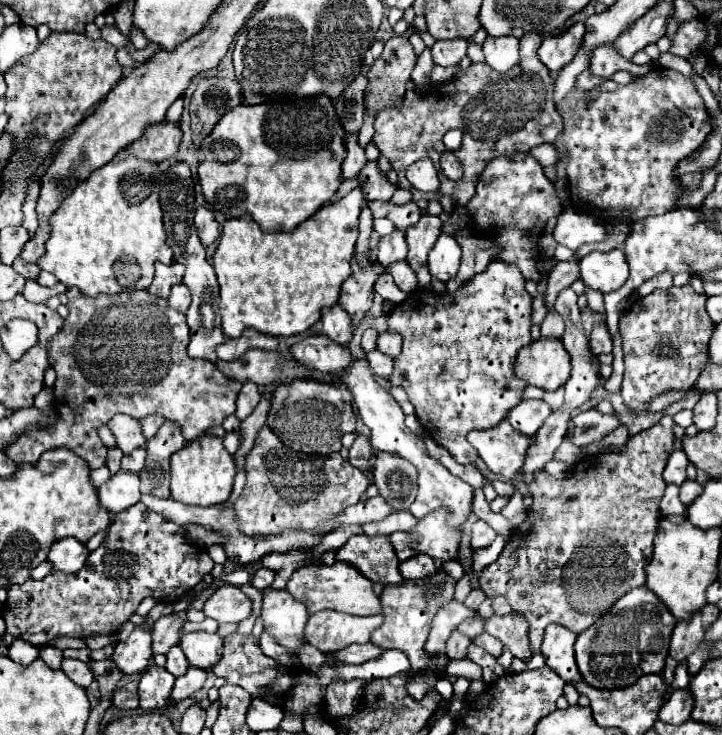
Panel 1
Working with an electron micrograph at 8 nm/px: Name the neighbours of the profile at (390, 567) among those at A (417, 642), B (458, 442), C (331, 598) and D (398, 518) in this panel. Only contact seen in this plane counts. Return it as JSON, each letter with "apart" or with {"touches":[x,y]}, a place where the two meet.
{"A":{"touches":[393,584]},"B":"apart","C":{"touches":[356,568]},"D":{"touches":[375,535]}}

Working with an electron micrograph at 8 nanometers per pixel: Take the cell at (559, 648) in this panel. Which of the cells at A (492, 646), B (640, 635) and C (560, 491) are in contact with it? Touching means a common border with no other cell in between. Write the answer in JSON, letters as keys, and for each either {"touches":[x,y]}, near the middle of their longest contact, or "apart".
{"A":"apart","B":{"touches":[575,658]},"C":{"touches":[558,624]}}

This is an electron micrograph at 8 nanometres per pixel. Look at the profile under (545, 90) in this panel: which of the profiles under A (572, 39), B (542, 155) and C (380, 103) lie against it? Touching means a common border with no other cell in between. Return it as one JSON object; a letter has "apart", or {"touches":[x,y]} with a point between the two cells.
{"A":{"touches":[540,58]},"B":{"touches":[540,144]},"C":{"touches":[393,108]}}

